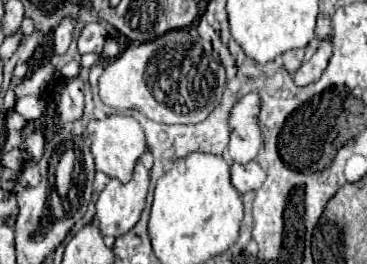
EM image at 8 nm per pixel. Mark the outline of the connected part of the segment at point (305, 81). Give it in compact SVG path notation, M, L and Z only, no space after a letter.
M320 39L316 43L316 51L314 55L302 63L302 67L294 73L294 81L296 85L310 85L314 81L320 79L320 75L324 73L330 57L332 57L332 51L334 51L334 45L332 45L332 39Z

